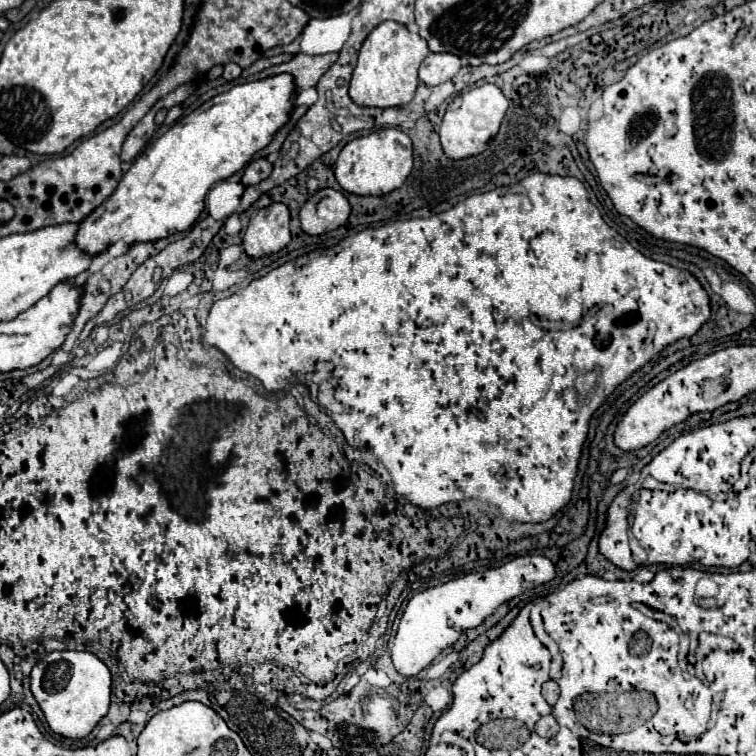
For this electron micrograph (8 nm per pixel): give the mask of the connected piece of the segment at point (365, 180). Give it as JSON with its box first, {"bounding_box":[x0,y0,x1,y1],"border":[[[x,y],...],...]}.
{"bounding_box":[335,127,413,195],"border":[[[385,127],[373,131],[365,137],[357,137],[349,141],[335,163],[335,177],[337,183],[355,195],[385,195],[403,185],[407,175],[413,167],[413,153],[411,153],[411,139],[401,129]]]}

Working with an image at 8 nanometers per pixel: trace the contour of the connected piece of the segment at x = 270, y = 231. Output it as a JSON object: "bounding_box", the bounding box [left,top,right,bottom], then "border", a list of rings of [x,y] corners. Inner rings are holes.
{"bounding_box":[243,203,289,257],"border":[[[271,203],[269,207],[259,209],[259,213],[251,217],[249,227],[243,235],[243,247],[249,257],[277,253],[289,241],[289,209],[283,203]]]}

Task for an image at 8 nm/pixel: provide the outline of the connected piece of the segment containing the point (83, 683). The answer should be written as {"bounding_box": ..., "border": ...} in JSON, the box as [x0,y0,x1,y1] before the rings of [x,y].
{"bounding_box":[31,651,111,739],"border":[[[53,651],[31,671],[31,691],[49,727],[69,739],[81,739],[105,717],[111,701],[111,673],[107,665],[87,651]]]}

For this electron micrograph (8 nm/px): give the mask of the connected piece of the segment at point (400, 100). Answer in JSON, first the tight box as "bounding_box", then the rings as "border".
{"bounding_box":[349,21,429,107],"border":[[[397,21],[379,23],[369,37],[363,41],[359,51],[359,61],[353,71],[349,95],[357,105],[363,107],[401,107],[407,105],[419,85],[417,69],[421,61],[429,55],[425,39],[411,33],[405,25]]]}

